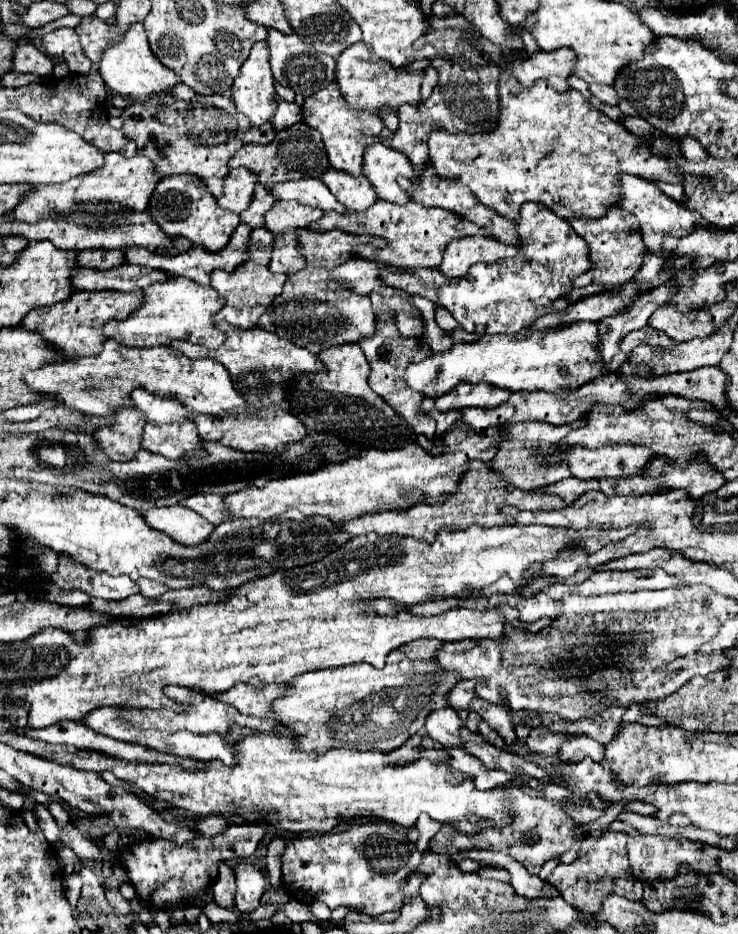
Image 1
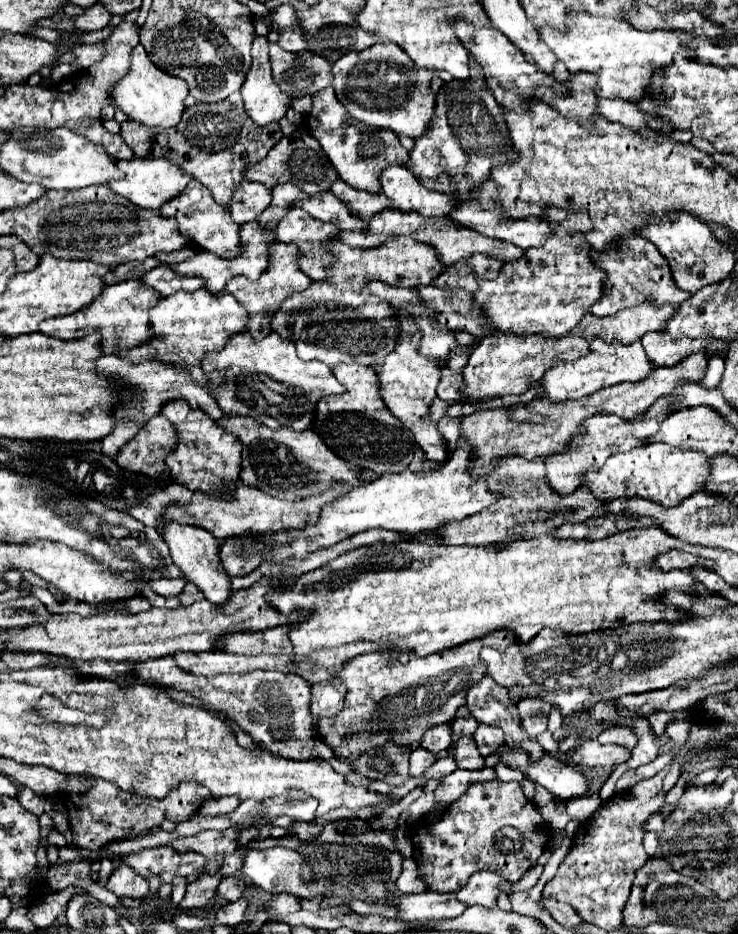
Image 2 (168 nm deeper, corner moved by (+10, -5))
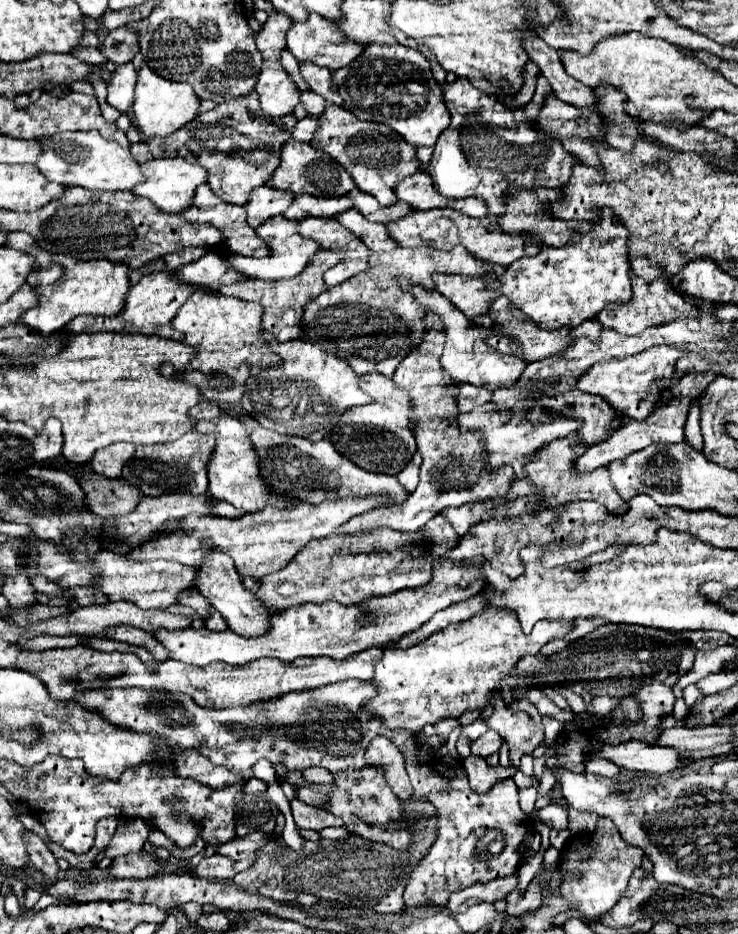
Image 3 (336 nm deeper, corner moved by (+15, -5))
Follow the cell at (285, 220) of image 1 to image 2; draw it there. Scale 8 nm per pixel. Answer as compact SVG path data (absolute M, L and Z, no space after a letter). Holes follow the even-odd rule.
M292 208L274 232L278 240L294 242L302 250L302 272L306 272L312 280L328 278L326 268L330 268L336 262L336 258L328 254L328 250L322 244L336 240L340 228L334 228L334 224L314 220L308 212L302 212L300 208Z

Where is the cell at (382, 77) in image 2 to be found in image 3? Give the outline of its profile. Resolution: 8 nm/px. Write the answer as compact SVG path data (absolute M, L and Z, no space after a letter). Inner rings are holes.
M367 46L357 60L333 72L343 106L361 120L381 122L393 128L407 144L433 146L449 126L451 116L437 84L437 104L433 104L433 74L427 58L409 46Z

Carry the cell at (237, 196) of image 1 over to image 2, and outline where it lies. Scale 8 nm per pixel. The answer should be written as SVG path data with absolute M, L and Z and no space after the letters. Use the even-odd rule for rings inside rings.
M244 180L234 192L232 202L228 204L232 218L238 224L252 222L270 206L270 190L258 182Z

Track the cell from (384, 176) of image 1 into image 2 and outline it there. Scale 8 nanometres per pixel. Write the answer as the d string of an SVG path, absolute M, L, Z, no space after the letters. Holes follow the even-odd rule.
M390 166L380 176L382 192L390 198L394 208L402 212L418 212L422 216L448 216L454 200L446 194L428 190L404 166Z

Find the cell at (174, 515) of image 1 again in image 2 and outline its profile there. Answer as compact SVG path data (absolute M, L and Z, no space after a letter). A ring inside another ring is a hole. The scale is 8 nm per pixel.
M168 524L162 530L162 536L164 536L166 544L170 546L172 560L182 570L182 576L188 582L196 584L206 600L210 600L212 604L224 604L232 594L232 578L226 574L222 562L220 562L220 556L218 556L220 540L212 532L206 532L206 530L194 528L194 526L182 526L182 524Z

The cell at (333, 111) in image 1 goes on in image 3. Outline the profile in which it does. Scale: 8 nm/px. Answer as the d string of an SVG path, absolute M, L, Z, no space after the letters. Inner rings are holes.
M325 102L325 112L319 116L319 126L311 144L335 158L355 180L357 188L365 194L371 194L381 204L395 204L397 196L393 196L393 184L419 170L415 146L407 144L389 126L359 120L355 114L333 102Z

